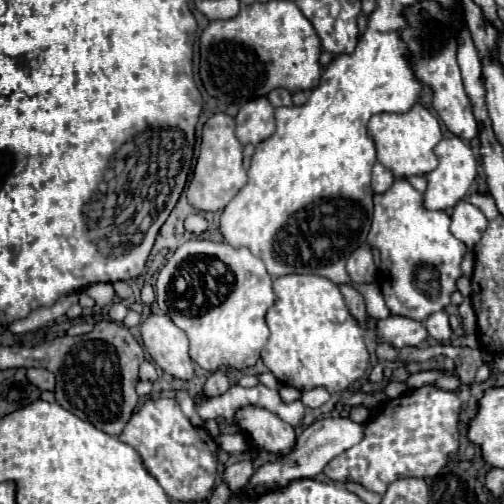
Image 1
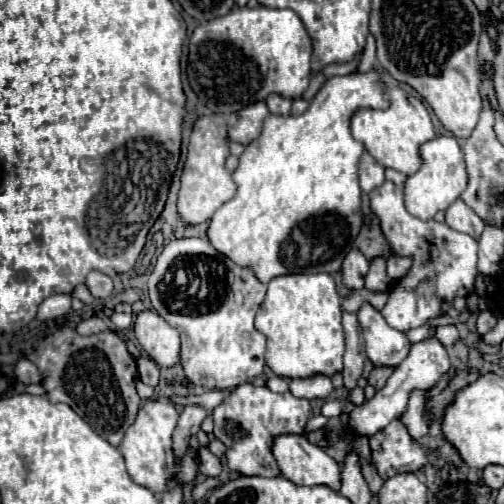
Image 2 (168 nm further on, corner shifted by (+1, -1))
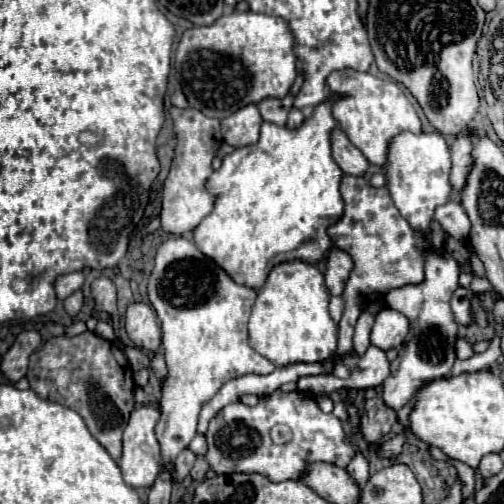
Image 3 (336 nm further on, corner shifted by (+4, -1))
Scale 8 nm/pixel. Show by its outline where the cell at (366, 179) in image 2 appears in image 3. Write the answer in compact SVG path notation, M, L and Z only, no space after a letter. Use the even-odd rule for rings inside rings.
M340 128L334 130L332 154L334 154L334 162L342 168L342 172L352 176L362 176L370 166L364 154L346 138L346 134Z

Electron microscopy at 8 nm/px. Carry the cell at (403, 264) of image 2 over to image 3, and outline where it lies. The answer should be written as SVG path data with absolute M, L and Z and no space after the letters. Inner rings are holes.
M402 132L394 142L390 142L390 154L386 158L386 182L394 206L398 206L400 214L408 220L414 230L426 230L434 216L434 210L446 204L452 196L452 186L448 182L450 174L450 148L442 134L410 134Z

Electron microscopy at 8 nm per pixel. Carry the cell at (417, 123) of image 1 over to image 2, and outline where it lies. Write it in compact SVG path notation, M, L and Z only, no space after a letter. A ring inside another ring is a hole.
M387 88L387 100L391 102L387 110L359 110L351 118L351 134L359 140L367 152L385 168L399 170L407 176L415 174L421 168L419 148L421 144L435 138L433 122L423 106L423 102L415 96L409 96L401 88Z

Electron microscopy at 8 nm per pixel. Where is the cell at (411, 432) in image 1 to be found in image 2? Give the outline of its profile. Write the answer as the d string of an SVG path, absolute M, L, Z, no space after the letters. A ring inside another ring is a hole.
M395 418L389 426L373 434L369 438L369 448L373 466L383 480L427 466L429 450L409 434L401 418Z

